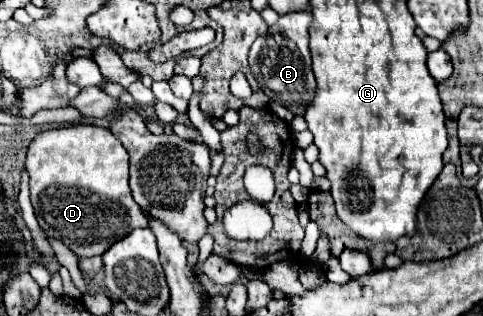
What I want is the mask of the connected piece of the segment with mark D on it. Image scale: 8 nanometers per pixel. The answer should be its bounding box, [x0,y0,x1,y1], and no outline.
[26,126,148,256]

